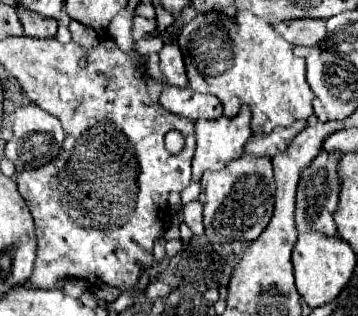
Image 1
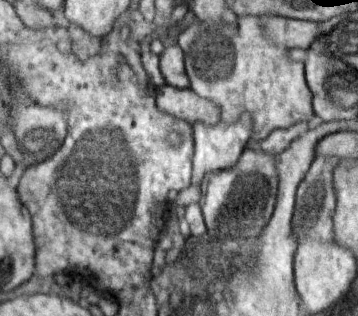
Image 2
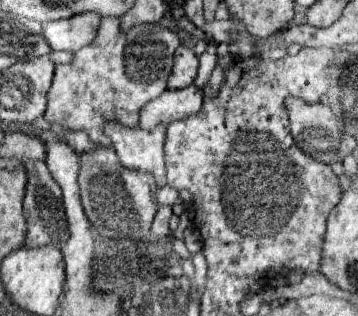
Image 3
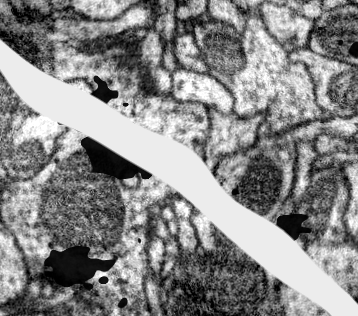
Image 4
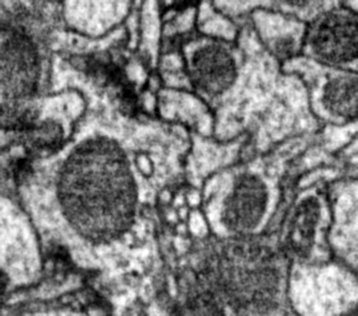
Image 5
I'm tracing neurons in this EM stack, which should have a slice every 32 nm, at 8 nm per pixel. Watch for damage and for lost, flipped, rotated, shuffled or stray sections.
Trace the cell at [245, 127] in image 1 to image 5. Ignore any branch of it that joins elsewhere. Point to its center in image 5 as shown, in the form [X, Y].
[207, 157]

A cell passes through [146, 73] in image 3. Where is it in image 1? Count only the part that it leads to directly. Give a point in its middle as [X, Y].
[242, 61]

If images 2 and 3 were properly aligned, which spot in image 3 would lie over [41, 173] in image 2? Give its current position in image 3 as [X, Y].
[316, 173]

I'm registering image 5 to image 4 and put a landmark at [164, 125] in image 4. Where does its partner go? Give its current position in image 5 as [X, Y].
[151, 140]

